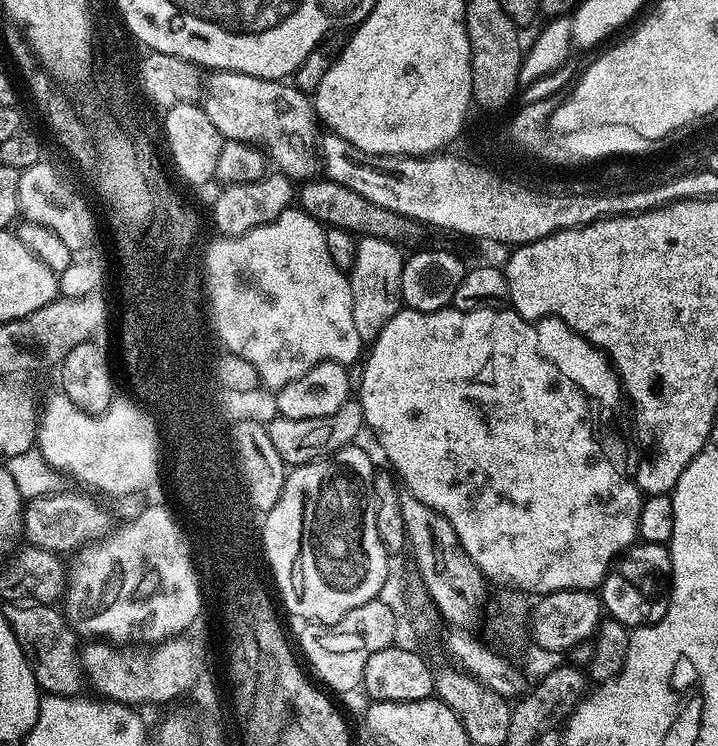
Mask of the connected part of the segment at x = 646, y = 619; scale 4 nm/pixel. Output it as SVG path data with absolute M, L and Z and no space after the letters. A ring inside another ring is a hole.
M637 543L628 549L617 559L616 563L608 570L604 577L604 583L598 589L603 611L611 619L622 622L629 630L641 628L647 624L658 622L666 614L666 606L670 602L672 593L672 555L668 553L667 547L663 544Z

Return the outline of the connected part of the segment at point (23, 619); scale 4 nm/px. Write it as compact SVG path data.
M30 599L13 600L3 607L2 614L14 638L18 638L18 646L22 646L22 654L26 654L39 688L54 696L77 695L82 685L80 648L76 644L78 633L68 623L63 611L59 607Z

